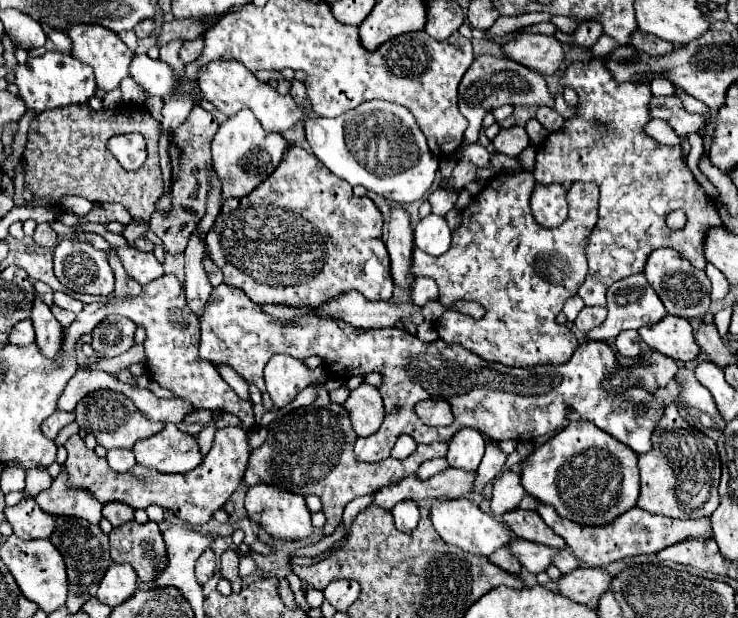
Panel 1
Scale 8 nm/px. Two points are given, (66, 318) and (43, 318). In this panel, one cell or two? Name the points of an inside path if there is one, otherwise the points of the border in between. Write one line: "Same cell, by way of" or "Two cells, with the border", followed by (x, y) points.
Two cells, with the border (50, 308), (55, 319), (64, 328)

